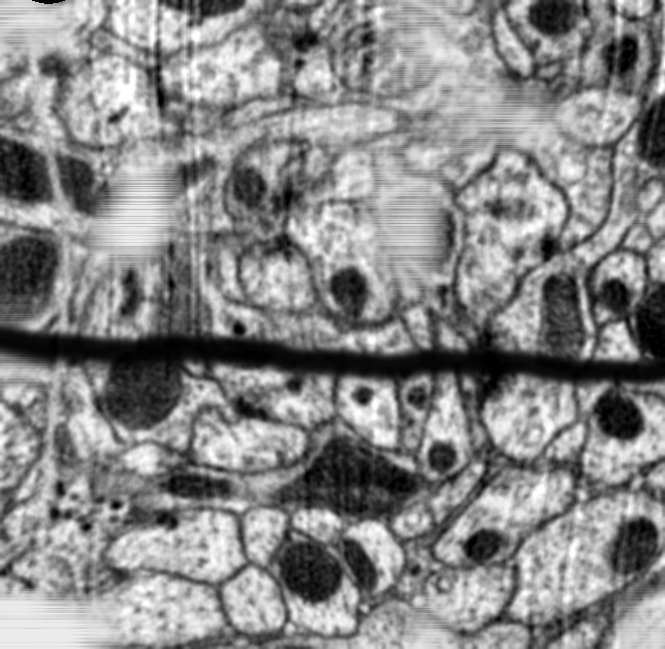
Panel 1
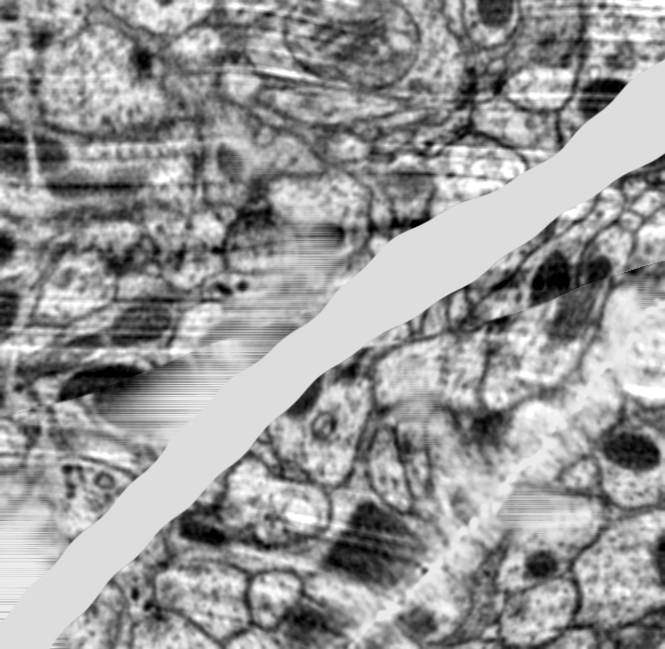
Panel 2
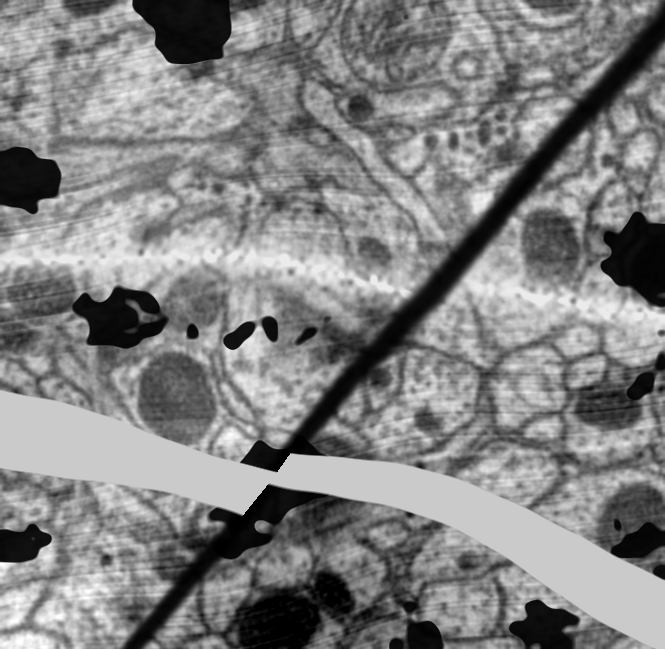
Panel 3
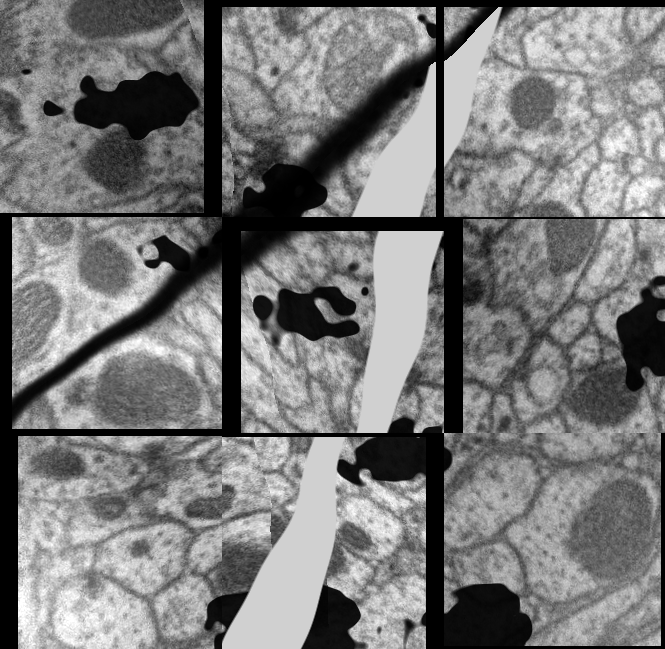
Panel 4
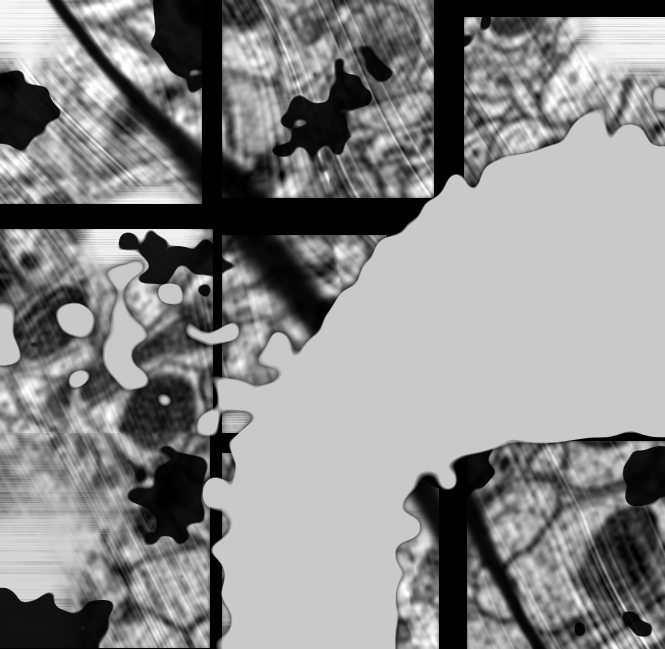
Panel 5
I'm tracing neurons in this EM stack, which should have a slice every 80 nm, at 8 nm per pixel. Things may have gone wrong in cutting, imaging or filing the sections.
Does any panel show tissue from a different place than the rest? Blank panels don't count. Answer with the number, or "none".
none

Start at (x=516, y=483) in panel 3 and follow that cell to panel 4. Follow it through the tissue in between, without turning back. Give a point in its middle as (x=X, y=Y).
(x=506, y=484)

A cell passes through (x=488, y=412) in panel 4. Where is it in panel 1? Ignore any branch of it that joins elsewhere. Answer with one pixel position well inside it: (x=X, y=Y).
(x=446, y=451)

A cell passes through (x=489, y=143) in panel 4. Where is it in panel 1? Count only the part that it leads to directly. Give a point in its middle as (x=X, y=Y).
(x=588, y=175)

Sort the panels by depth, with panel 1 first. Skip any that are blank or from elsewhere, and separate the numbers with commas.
1, 2, 3, 5, 4

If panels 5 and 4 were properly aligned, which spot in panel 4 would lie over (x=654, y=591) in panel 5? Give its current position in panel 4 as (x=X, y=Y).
(x=655, y=567)

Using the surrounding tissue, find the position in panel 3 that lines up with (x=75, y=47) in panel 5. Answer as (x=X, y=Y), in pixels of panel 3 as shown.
(x=84, y=67)

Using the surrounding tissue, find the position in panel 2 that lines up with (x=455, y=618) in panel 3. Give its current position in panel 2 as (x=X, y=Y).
(x=531, y=628)

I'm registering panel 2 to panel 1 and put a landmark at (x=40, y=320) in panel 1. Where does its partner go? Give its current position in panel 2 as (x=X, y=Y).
(x=7, y=277)

